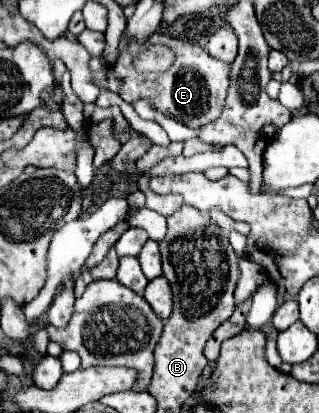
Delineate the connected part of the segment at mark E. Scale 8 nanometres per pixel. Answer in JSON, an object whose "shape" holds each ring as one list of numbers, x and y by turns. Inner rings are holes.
{"shape":[[156,31,154,35,148,37,148,41,150,43,162,43,162,45,168,45,170,49,174,49,174,53,176,53,174,65,166,73,138,75,138,71,134,71,132,59,134,59,134,55,138,55,140,43,130,41,120,51,116,63,112,65,114,75,122,81,122,87,120,87,118,95,128,103,134,103,138,99,148,99,154,109,158,109,166,117,172,117,172,119,184,123,186,127,198,129,202,125,208,125,208,123,216,121,222,113,222,107,224,107,224,97,226,97,228,85,230,85,232,65,210,57,210,53,206,49,198,47,198,45,184,43,182,39,174,39,166,33]]}

